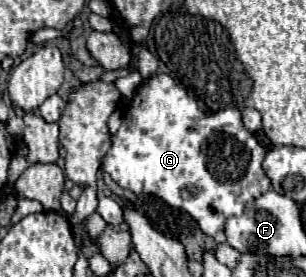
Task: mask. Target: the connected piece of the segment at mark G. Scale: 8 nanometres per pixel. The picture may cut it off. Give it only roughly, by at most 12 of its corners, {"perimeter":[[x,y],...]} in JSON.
{"perimeter":[[143,81],[101,169],[213,237],[267,149],[238,108],[206,115]]}

